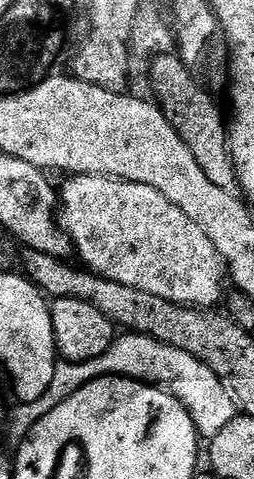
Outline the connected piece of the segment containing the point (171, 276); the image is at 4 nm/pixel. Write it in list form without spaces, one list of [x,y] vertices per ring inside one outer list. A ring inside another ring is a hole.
[[[78,174],[69,177],[65,182],[68,183],[64,187],[61,185],[58,190],[58,221],[60,228],[72,241],[75,257],[80,257],[81,260],[79,259],[79,261],[93,274],[102,276],[106,280],[114,280],[118,284],[126,284],[130,288],[142,288],[142,292],[150,292],[150,296],[162,296],[162,300],[170,300],[179,306],[212,308],[217,305],[215,302],[220,297],[220,301],[225,297],[224,278],[226,282],[226,267],[224,257],[220,255],[218,248],[214,248],[214,244],[210,244],[210,236],[206,236],[206,232],[202,232],[202,228],[198,228],[198,224],[194,224],[194,220],[190,220],[190,216],[186,216],[186,212],[182,212],[182,208],[170,204],[170,200],[166,200],[166,196],[162,196],[162,192],[158,192],[146,184],[124,182],[121,178],[103,178],[97,174]]]

